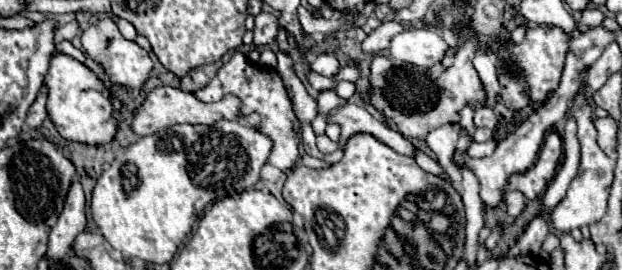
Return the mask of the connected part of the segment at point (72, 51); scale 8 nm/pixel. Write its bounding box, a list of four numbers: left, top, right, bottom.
[56,41,86,63]

